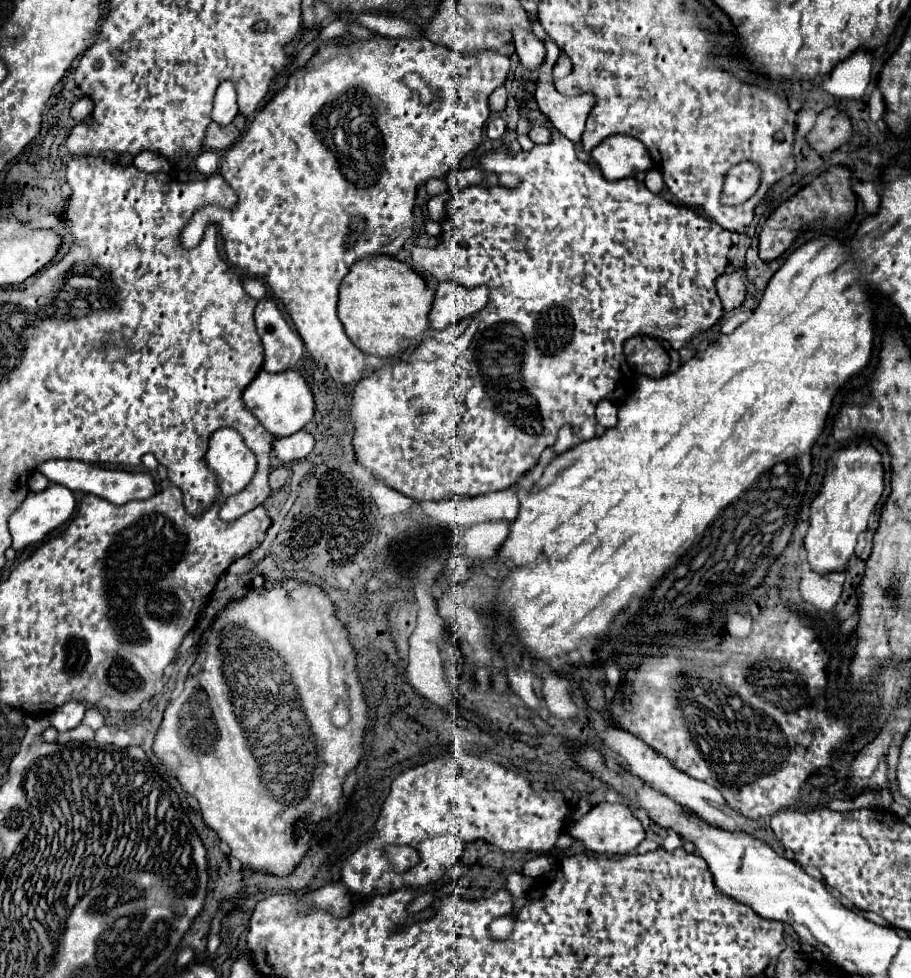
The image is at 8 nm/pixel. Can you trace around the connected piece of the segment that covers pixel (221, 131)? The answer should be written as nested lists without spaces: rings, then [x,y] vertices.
[[[238,115],[230,125],[210,123],[206,137],[204,137],[204,147],[224,151],[224,149],[232,147],[242,137],[244,129],[246,129],[246,119],[242,115]]]

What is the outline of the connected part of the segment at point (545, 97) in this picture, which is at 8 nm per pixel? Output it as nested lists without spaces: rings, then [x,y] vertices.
[[[546,37],[544,41],[546,47],[546,57],[544,65],[537,71],[538,83],[534,91],[534,99],[540,107],[540,111],[548,117],[548,121],[570,141],[578,143],[584,131],[586,117],[590,113],[592,97],[582,95],[582,97],[564,97],[556,91],[552,83],[552,70],[559,56],[560,49],[551,37]]]

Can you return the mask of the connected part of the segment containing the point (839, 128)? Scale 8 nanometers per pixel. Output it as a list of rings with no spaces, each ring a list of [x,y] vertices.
[[[836,107],[824,109],[812,131],[808,133],[808,143],[818,153],[830,153],[838,149],[842,143],[846,143],[852,137],[852,123],[846,111],[840,111]]]

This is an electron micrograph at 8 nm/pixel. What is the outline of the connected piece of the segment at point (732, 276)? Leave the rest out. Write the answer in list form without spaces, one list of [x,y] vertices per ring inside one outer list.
[[[738,267],[732,273],[724,273],[720,279],[716,279],[716,289],[718,289],[720,301],[722,301],[726,311],[738,307],[744,301],[744,295],[746,295],[744,267]]]

